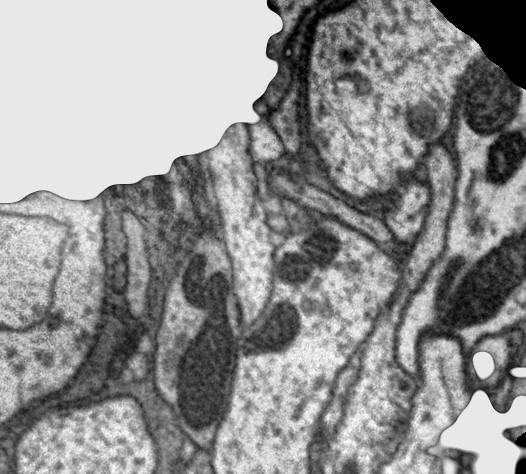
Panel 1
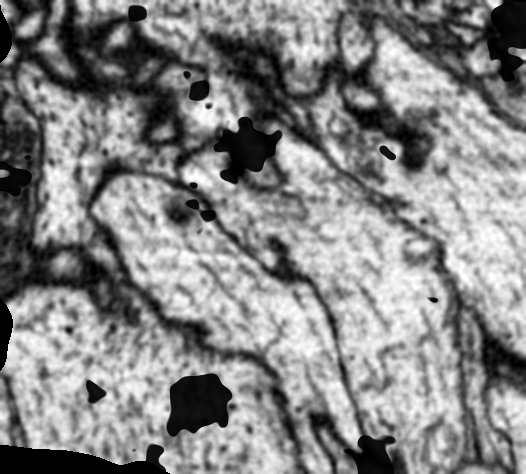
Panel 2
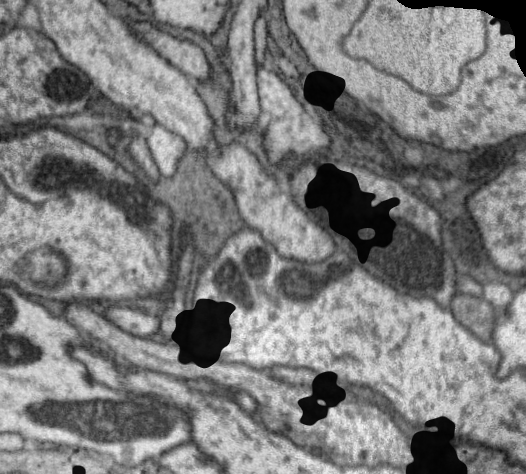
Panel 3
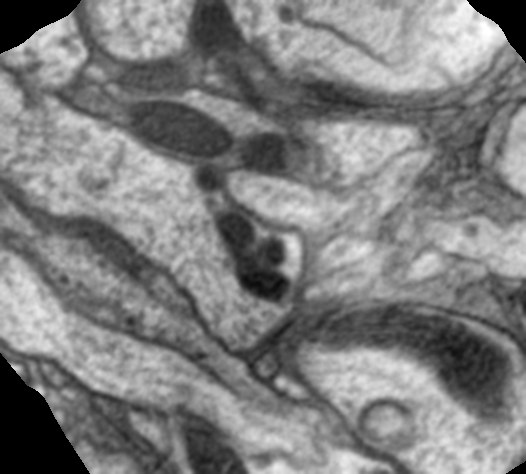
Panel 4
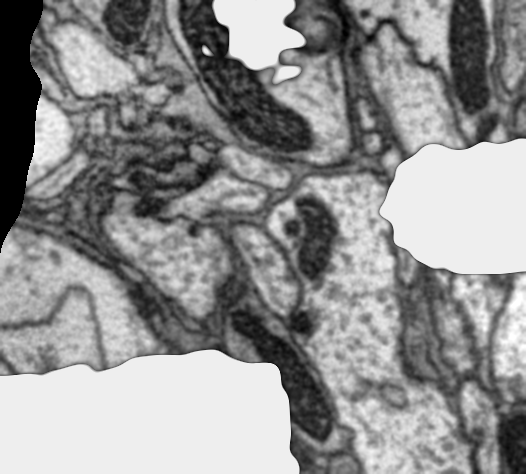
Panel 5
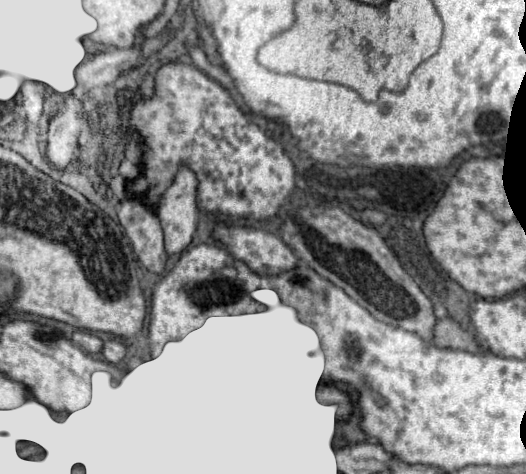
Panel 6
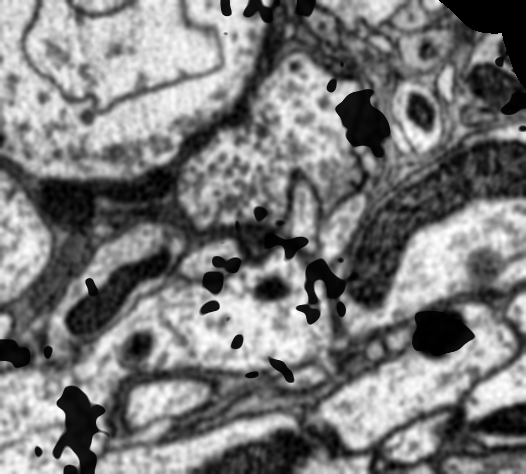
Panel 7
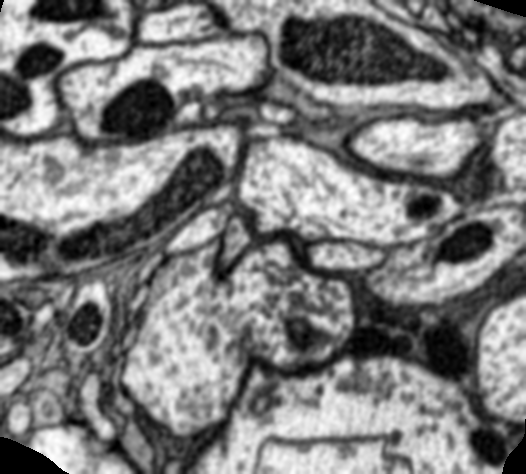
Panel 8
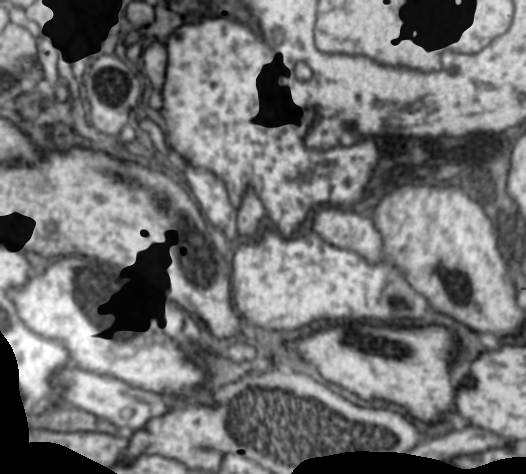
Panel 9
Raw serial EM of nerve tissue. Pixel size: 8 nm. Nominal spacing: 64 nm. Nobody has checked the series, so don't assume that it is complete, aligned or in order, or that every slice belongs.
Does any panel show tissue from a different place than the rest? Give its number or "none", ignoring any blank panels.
2

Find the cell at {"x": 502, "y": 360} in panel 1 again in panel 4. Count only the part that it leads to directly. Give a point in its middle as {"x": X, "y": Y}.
{"x": 152, "y": 427}

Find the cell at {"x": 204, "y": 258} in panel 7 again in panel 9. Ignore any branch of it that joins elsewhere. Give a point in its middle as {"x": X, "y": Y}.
{"x": 349, "y": 231}

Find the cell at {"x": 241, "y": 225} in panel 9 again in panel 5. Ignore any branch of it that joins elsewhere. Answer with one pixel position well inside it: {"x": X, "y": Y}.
{"x": 222, "y": 191}

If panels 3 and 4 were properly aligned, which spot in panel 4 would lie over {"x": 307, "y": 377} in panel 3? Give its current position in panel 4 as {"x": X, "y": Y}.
{"x": 156, "y": 272}

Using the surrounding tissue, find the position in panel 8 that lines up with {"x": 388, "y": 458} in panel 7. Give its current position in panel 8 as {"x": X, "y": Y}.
{"x": 232, "y": 14}

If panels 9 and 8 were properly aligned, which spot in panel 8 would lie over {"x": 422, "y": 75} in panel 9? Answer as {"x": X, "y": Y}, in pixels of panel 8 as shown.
{"x": 369, "y": 427}

